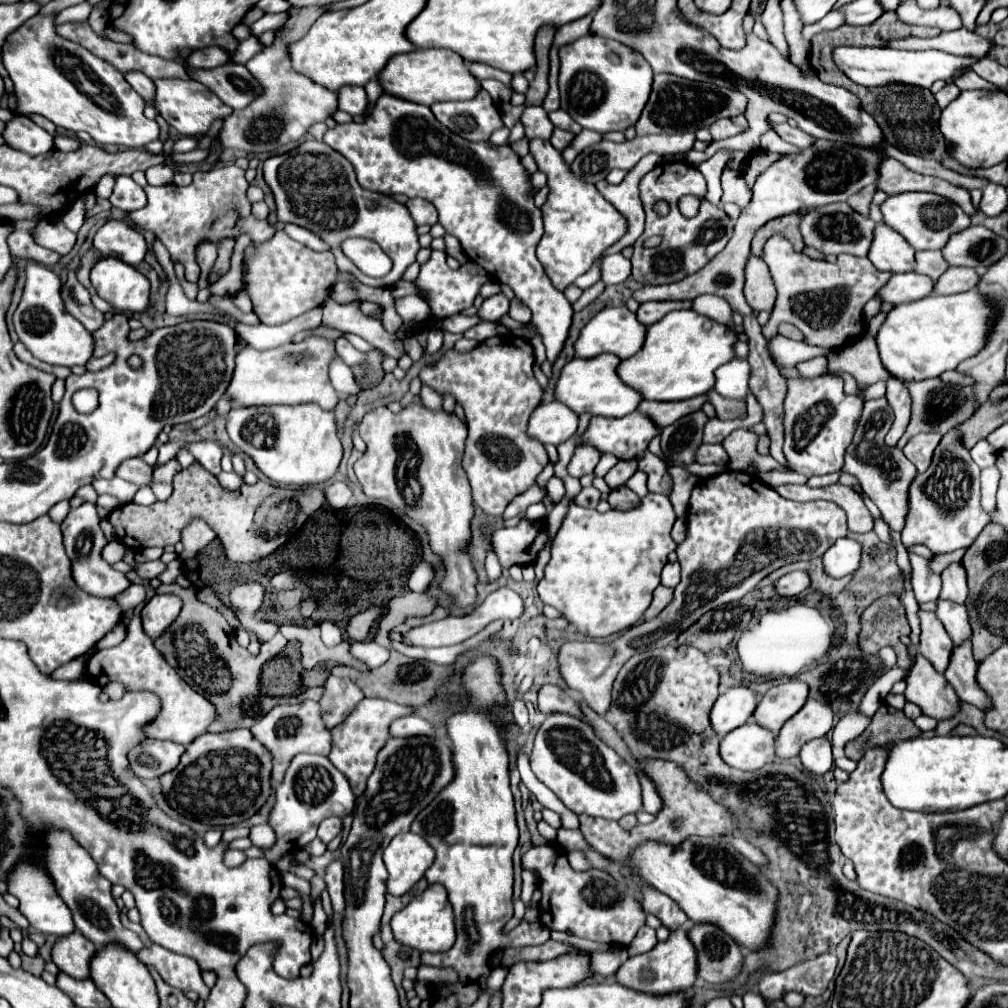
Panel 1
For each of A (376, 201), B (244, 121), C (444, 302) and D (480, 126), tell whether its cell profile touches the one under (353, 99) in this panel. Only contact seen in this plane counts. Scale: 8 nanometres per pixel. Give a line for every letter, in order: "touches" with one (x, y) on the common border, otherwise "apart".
A: apart
B: touches (336, 101)
C: apart
D: apart

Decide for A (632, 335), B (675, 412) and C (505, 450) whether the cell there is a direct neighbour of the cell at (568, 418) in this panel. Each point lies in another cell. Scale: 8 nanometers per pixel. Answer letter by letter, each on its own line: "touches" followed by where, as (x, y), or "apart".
A: apart
B: apart
C: touches (527, 427)

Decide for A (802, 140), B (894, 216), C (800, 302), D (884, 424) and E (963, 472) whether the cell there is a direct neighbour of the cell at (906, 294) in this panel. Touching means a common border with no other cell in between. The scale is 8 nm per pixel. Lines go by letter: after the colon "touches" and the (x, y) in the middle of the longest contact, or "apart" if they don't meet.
A: apart
B: apart
C: touches (885, 283)
D: apart
E: apart

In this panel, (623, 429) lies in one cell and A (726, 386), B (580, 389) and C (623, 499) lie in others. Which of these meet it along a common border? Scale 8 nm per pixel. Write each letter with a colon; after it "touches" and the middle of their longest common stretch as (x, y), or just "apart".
A: apart
B: touches (614, 416)
C: apart

